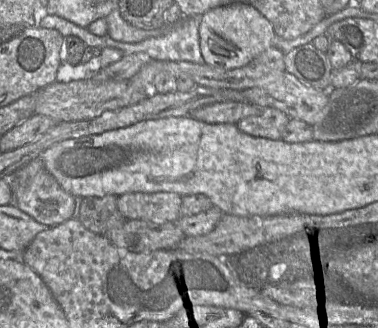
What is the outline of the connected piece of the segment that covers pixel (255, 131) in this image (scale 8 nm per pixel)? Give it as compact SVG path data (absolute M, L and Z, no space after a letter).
M268 107L257 116L240 120L236 126L242 132L254 137L283 140L282 133L290 119L284 112Z

